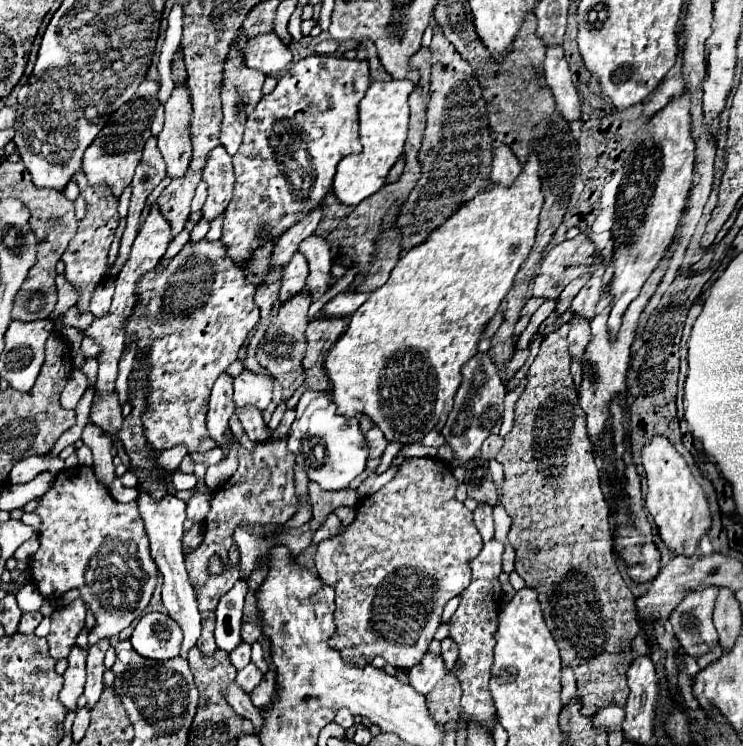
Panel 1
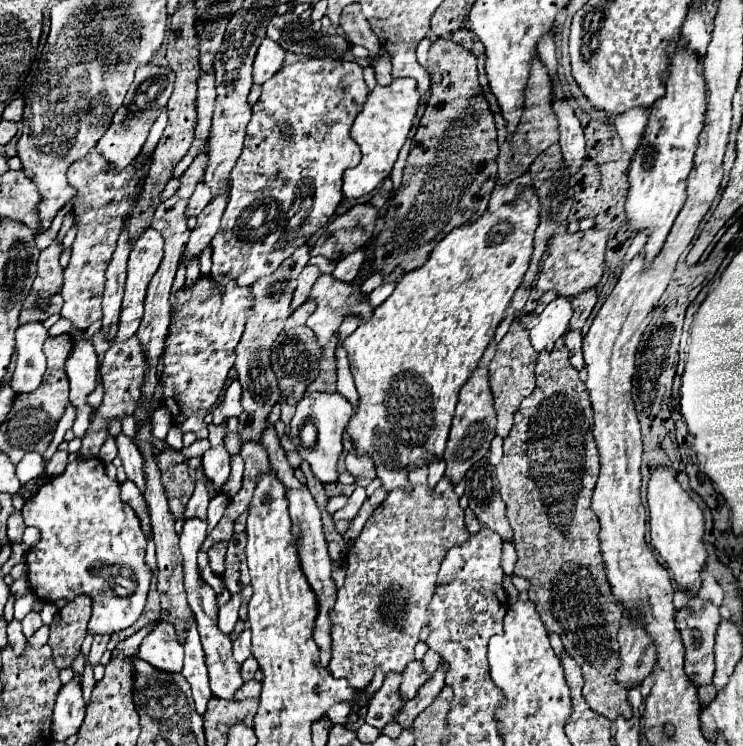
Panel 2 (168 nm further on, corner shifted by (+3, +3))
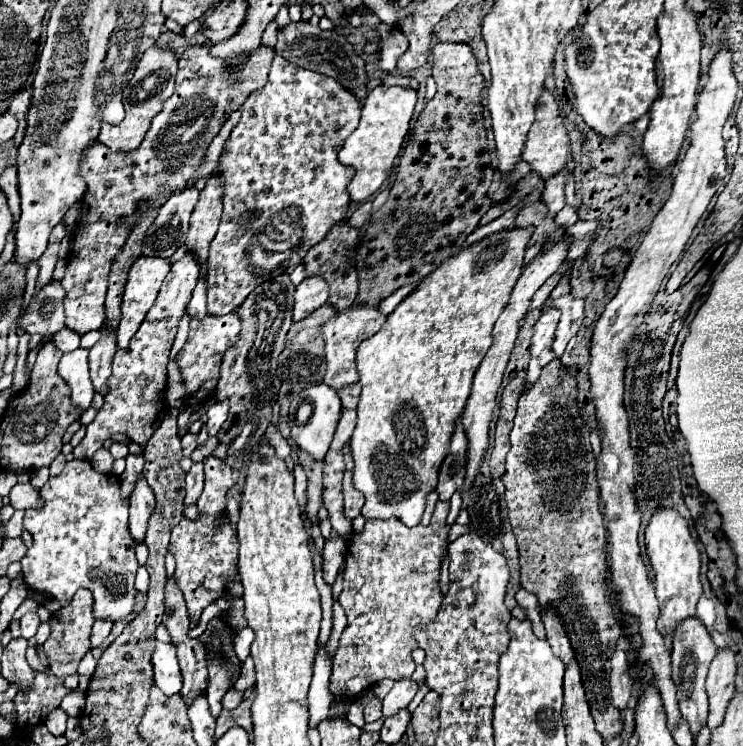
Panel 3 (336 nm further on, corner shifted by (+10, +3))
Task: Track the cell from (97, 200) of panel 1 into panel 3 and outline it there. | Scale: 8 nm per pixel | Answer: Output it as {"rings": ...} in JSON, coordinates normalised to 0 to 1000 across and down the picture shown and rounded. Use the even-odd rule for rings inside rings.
{"rings":[[[260,60],[252,63],[241,79],[241,95],[238,95],[238,111],[236,111],[236,125],[222,135],[219,146],[206,157],[206,165],[184,202],[179,205],[155,205],[147,202],[139,192],[125,192],[112,202],[106,227],[109,237],[117,245],[117,256],[112,267],[106,269],[109,280],[109,296],[104,299],[104,310],[98,312],[98,331],[93,342],[93,353],[87,361],[87,371],[82,374],[82,382],[87,387],[87,436],[104,446],[117,446],[122,441],[133,441],[141,430],[141,390],[144,390],[144,377],[147,377],[147,358],[152,350],[152,342],[163,334],[163,326],[168,326],[168,315],[174,315],[174,304],[179,302],[182,294],[182,280],[190,267],[211,267],[214,261],[233,261],[236,256],[244,256],[252,251],[252,243],[257,240],[262,224],[271,218],[279,194],[284,186],[295,178],[300,170],[303,154],[316,149],[330,138],[330,133],[351,119],[359,111],[359,98],[365,90],[365,82],[370,76],[370,66],[362,60],[351,60],[341,74],[335,76],[335,84],[330,84],[330,95],[319,103],[308,101],[303,92],[299,79],[284,79],[279,60]]]}

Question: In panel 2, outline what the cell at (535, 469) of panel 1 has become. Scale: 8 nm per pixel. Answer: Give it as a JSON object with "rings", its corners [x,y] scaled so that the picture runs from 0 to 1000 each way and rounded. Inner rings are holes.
{"rings":[[[754,452],[740,473],[727,473],[724,479],[721,521],[703,538],[692,559],[692,575],[678,588],[678,613],[668,623],[668,637],[673,645],[673,664],[681,674],[681,693],[692,709],[692,731],[697,741],[692,771],[713,779],[716,787],[711,800],[721,811],[732,840],[754,851],[767,881],[783,894],[789,913],[783,929],[791,948],[799,956],[826,966],[832,961],[845,964],[845,958],[851,958],[851,948],[843,937],[843,926],[829,916],[829,849],[834,843],[840,814],[821,795],[805,725],[808,698],[797,682],[797,653],[802,653],[802,637],[808,634],[797,562],[799,554],[791,535],[791,521],[786,519],[778,497],[767,489],[759,454]]]}

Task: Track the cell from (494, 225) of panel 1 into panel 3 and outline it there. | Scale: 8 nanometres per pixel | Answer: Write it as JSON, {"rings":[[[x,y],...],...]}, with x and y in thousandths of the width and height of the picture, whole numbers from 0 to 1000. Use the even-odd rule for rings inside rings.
{"rings":[[[709,304],[709,307],[674,307],[666,310],[661,315],[655,315],[653,320],[623,331],[618,339],[607,342],[604,347],[599,347],[585,363],[580,363],[575,371],[569,371],[564,377],[564,382],[532,412],[532,417],[526,422],[521,422],[518,436],[499,452],[494,452],[491,457],[486,457],[486,462],[480,465],[480,500],[483,500],[483,513],[486,513],[486,532],[483,532],[483,543],[480,543],[480,570],[478,578],[472,583],[472,607],[475,607],[475,618],[478,618],[478,629],[475,629],[475,647],[478,653],[491,664],[491,677],[489,677],[489,693],[491,696],[524,696],[529,690],[540,693],[545,704],[561,704],[567,698],[569,682],[572,682],[572,664],[585,655],[588,650],[588,634],[591,634],[591,623],[602,610],[604,602],[604,588],[610,583],[610,572],[612,572],[612,562],[620,556],[626,538],[631,532],[634,524],[634,511],[637,503],[647,487],[647,481],[653,479],[655,468],[661,465],[661,441],[664,433],[669,430],[669,425],[674,422],[680,406],[685,403],[685,390],[690,387],[693,377],[699,374],[701,363],[704,363],[704,342],[707,342],[707,328],[715,320],[720,304]]]}

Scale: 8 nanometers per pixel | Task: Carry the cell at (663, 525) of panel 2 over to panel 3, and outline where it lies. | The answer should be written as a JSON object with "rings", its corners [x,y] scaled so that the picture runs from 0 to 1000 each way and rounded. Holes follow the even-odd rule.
{"rings":[[[887,680],[879,685],[876,698],[868,709],[868,731],[882,768],[882,790],[890,814],[887,843],[892,851],[906,851],[914,832],[935,824],[935,811],[946,795],[941,779],[943,744],[927,714],[925,696],[917,693],[911,682],[898,682],[898,680]]]}

